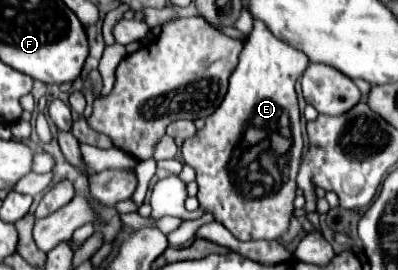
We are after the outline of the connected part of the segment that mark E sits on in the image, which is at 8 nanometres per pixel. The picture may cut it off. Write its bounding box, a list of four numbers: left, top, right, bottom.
[180,20,308,242]

